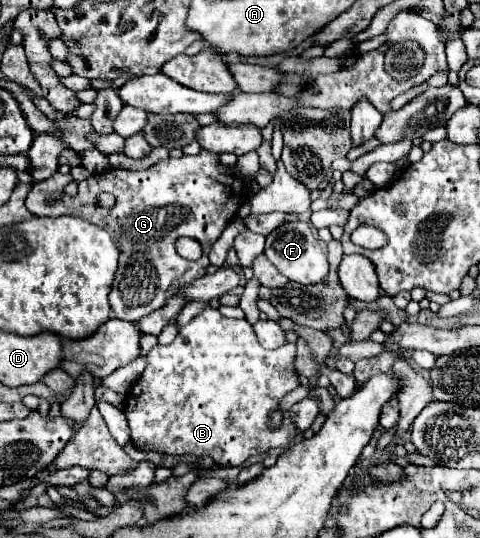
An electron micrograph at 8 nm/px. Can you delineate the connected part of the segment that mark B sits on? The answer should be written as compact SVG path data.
M206 306L168 346L154 346L148 354L148 366L130 388L126 398L126 418L132 430L132 444L142 452L158 452L170 456L210 456L222 466L242 466L250 456L268 452L272 448L288 446L296 428L292 426L290 412L284 414L284 422L278 430L268 426L268 416L280 410L280 400L298 388L298 374L294 368L296 344L284 344L276 350L266 350L258 344L254 328L246 320L232 320L222 316L216 308Z

